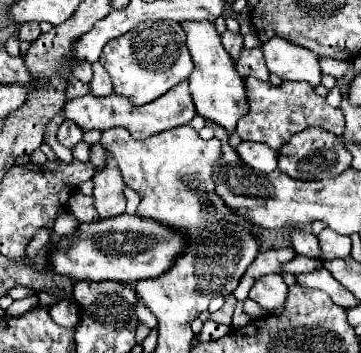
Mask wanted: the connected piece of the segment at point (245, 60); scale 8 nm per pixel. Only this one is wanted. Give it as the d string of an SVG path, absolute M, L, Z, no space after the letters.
M256 47L256 49L244 49L242 55L240 55L240 61L236 63L236 71L242 79L246 77L256 77L260 81L268 81L268 67L264 63L264 57L262 57L262 49Z

